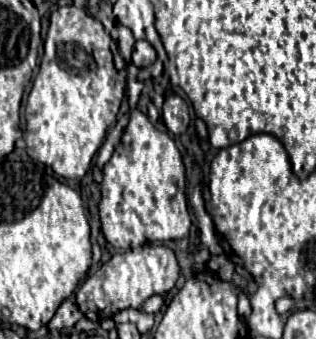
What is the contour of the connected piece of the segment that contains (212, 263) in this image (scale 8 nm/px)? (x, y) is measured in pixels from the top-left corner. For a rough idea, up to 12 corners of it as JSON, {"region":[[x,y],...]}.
{"region":[[226,254],[211,255],[207,268],[220,274],[226,281],[232,280],[235,265]]}

